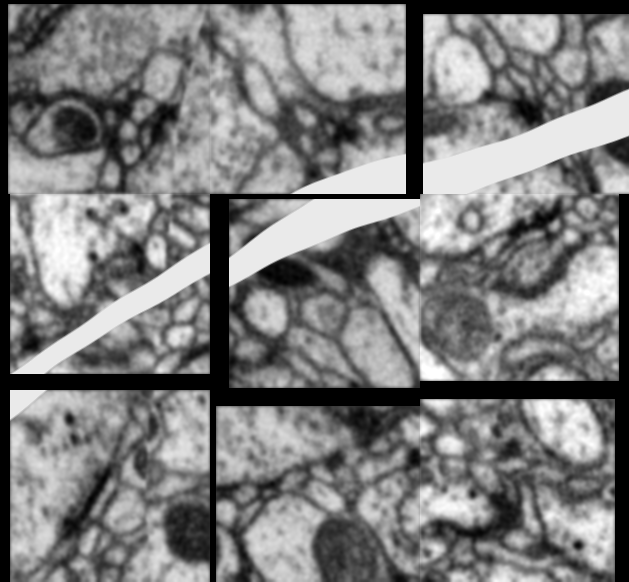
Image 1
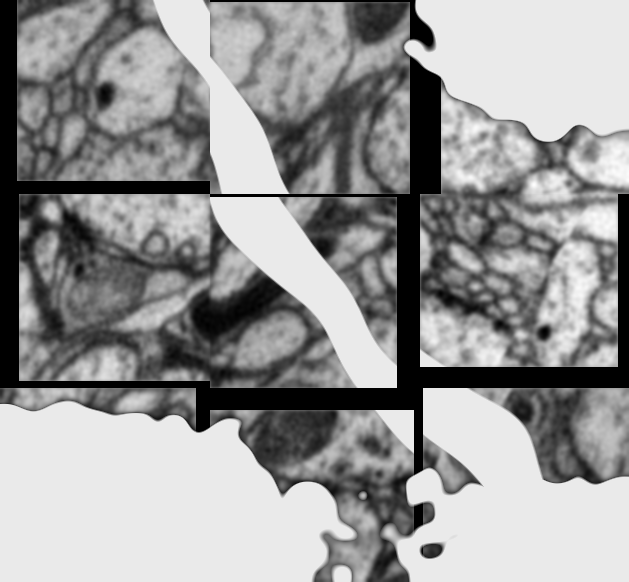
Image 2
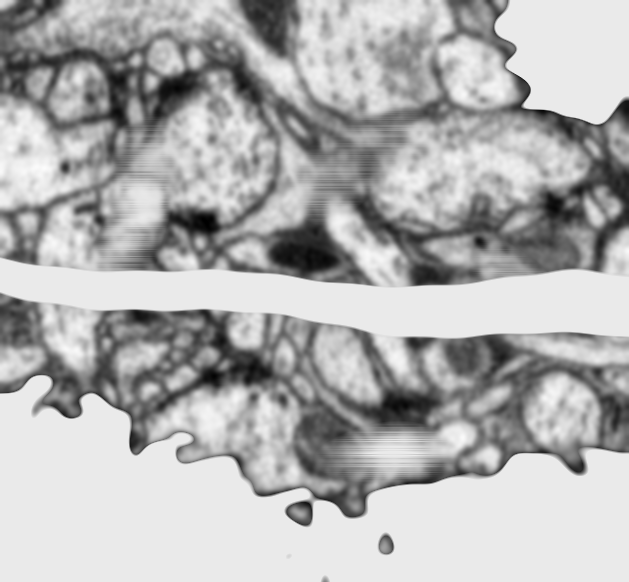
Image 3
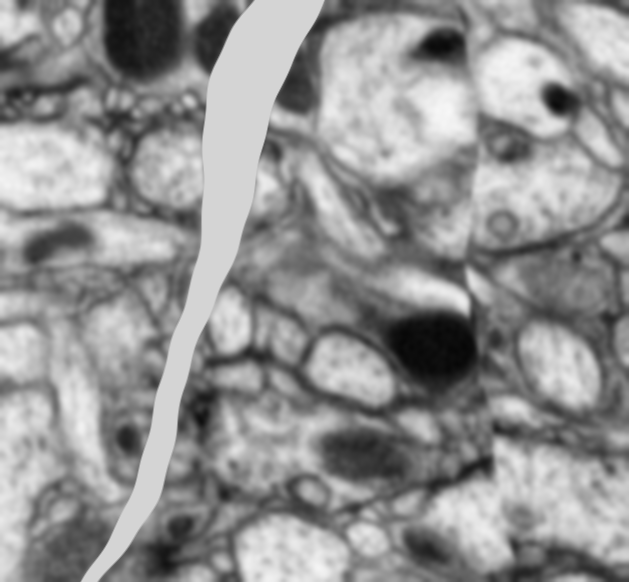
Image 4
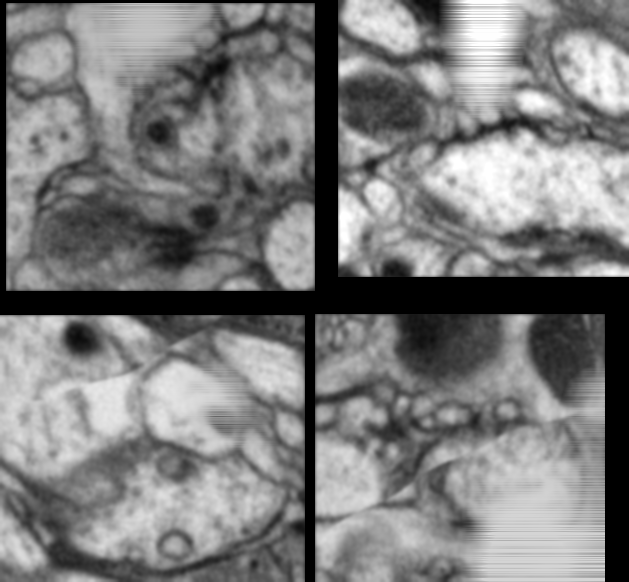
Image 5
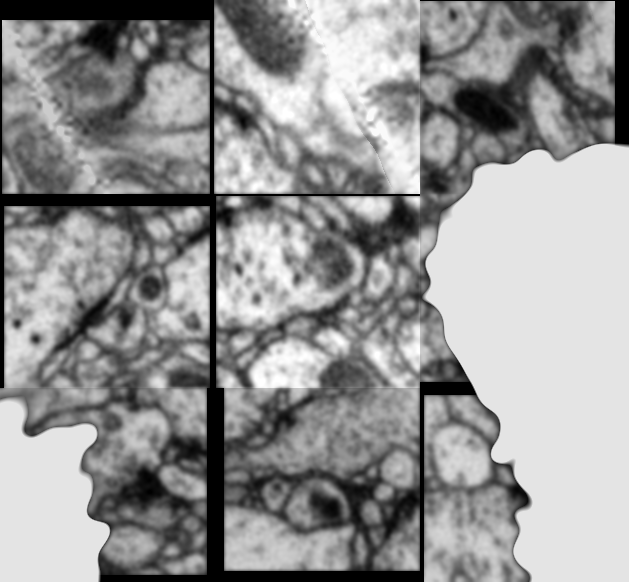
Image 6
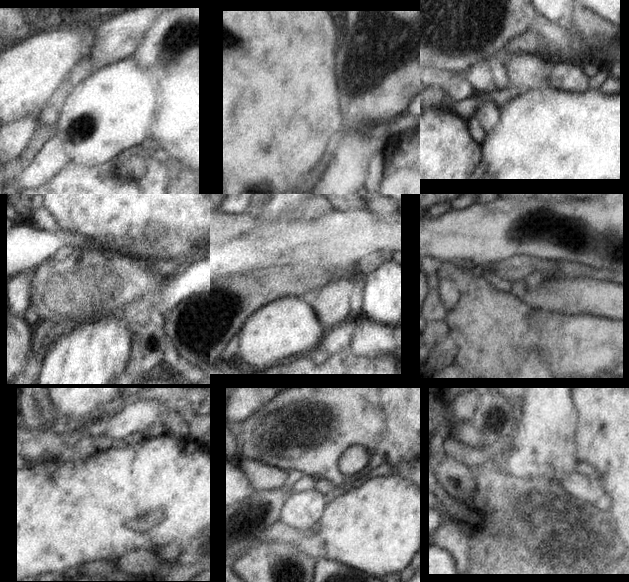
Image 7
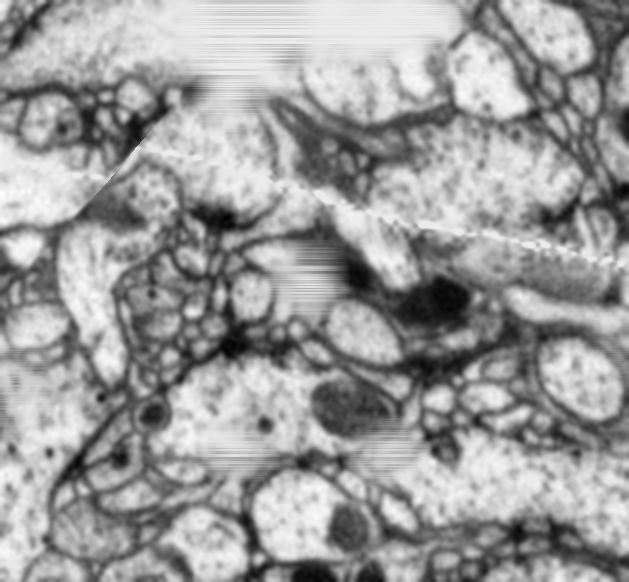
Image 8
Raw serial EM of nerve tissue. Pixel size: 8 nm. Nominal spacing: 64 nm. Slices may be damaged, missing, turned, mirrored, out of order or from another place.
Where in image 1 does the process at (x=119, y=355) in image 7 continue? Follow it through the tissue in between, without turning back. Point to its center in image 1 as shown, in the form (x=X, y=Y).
(x=560, y=417)

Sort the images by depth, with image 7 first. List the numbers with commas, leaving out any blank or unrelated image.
7, 4, 5, 2, 8, 3, 6, 1

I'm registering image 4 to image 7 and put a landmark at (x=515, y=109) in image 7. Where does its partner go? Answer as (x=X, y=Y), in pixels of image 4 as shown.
(x=95, y=132)

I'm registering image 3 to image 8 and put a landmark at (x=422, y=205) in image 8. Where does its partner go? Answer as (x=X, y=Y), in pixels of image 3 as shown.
(x=427, y=199)

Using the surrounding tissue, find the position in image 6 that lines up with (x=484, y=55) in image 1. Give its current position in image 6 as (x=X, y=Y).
(x=481, y=442)

